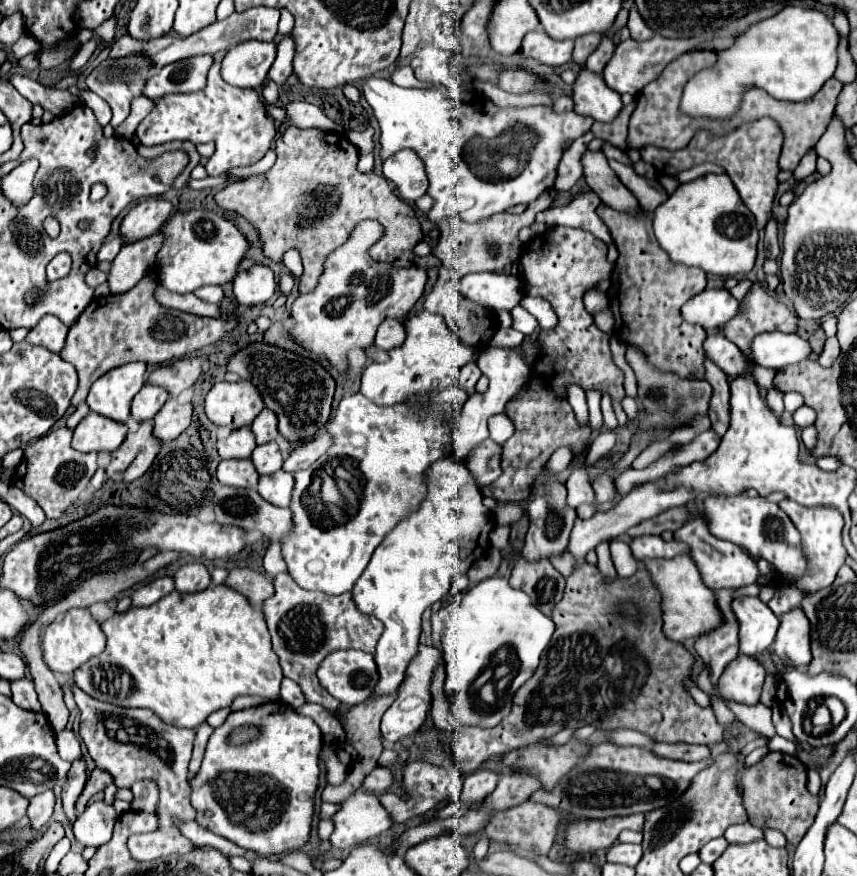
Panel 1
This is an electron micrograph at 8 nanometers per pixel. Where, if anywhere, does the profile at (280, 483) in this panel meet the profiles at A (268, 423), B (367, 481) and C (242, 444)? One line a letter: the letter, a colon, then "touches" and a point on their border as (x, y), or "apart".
A: apart
B: touches (292, 490)
C: apart

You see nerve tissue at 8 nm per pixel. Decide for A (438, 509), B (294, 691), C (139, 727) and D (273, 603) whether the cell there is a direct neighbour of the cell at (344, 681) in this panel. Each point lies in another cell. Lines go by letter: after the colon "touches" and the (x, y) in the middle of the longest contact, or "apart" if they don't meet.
A: touches (378, 674)
B: apart
C: apart
D: touches (324, 658)

